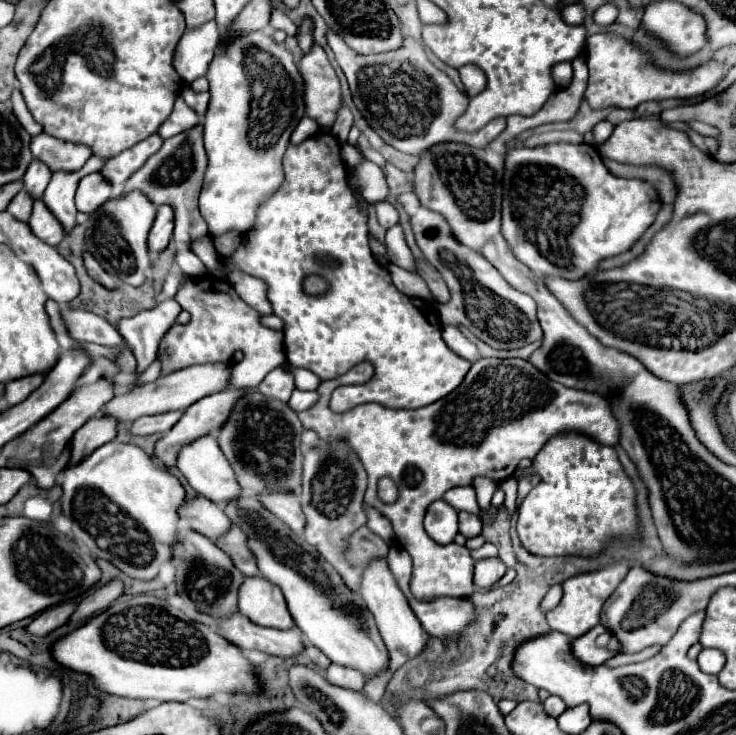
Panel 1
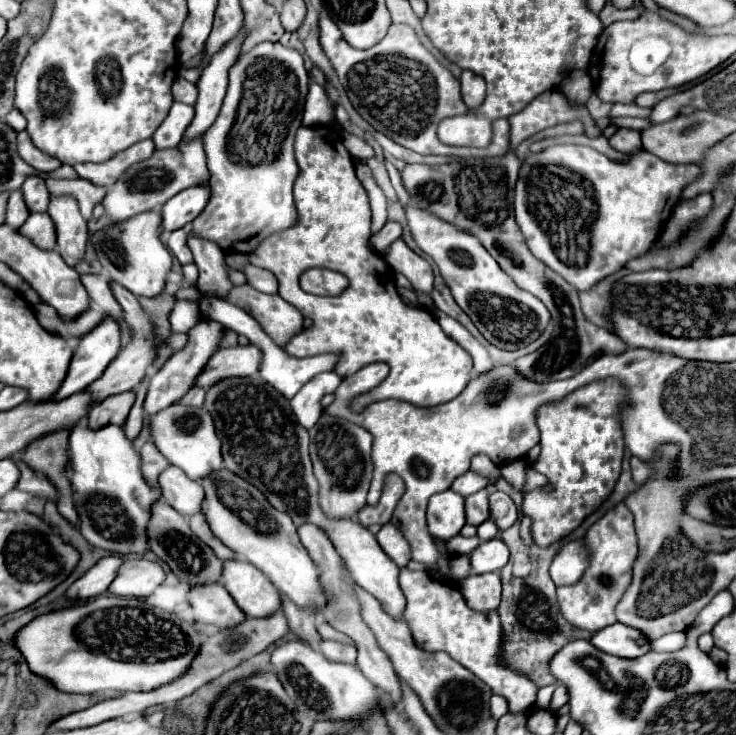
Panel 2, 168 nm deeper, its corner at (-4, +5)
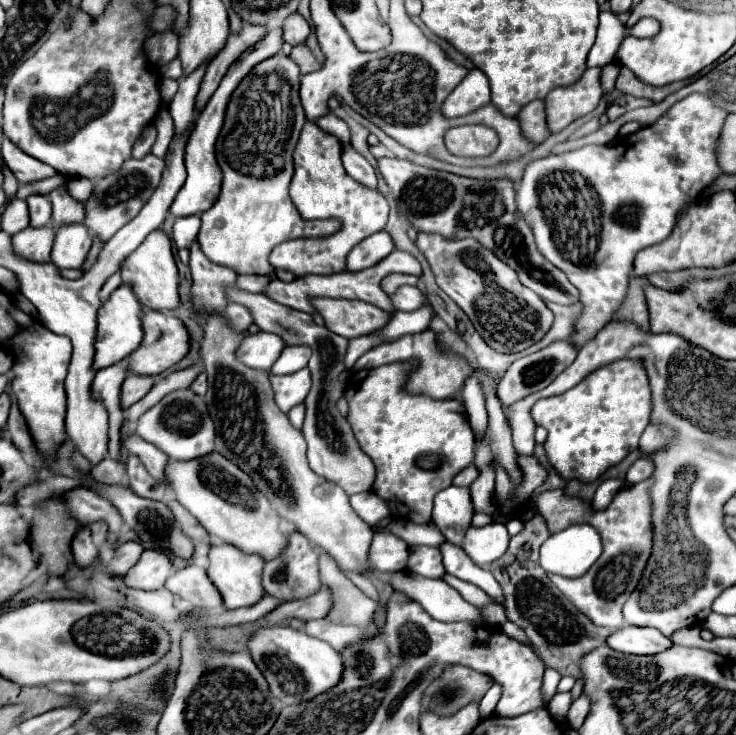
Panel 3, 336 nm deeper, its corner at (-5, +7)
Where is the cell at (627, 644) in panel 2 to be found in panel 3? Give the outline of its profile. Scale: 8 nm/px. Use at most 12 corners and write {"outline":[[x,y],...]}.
{"outline":[[623,626],[607,646],[625,654],[657,654],[671,640],[655,628]]}

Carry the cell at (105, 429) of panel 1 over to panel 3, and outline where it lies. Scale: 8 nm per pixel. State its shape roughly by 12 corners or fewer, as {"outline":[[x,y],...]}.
{"outline":[[129,374],[121,386],[121,410],[141,400],[153,376]]}

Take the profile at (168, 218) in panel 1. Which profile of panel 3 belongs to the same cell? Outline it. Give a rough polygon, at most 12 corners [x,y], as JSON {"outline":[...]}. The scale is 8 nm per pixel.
{"outline":[[281,30],[223,76],[187,142],[171,214],[203,214],[221,192],[215,140],[239,80],[281,48]]}

